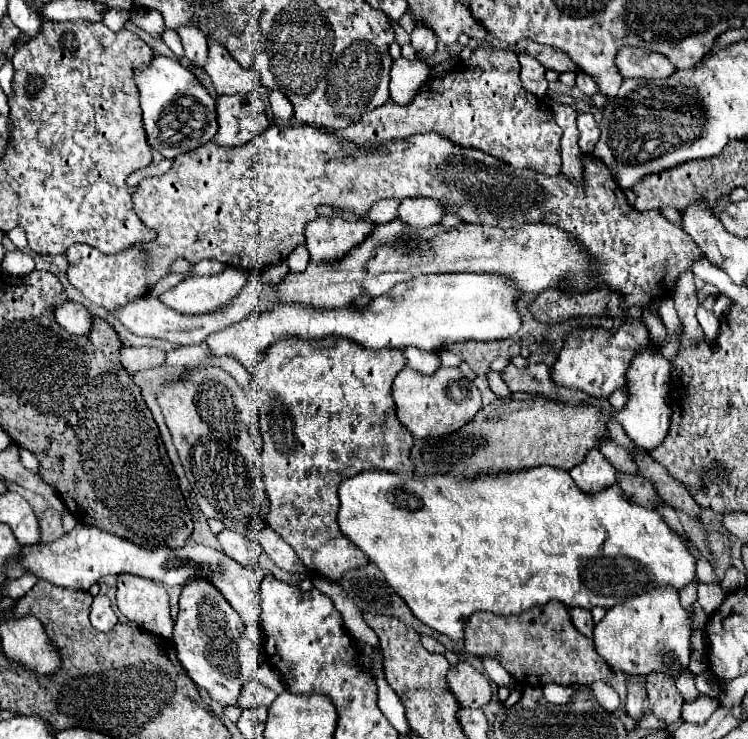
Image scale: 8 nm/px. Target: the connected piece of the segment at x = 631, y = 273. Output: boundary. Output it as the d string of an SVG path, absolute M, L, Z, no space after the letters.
M272 123L266 131L258 133L244 145L230 149L208 141L198 149L178 155L168 173L142 179L132 193L134 211L146 227L158 233L158 237L146 245L134 245L126 253L116 255L104 255L94 247L78 243L66 251L70 263L68 279L94 305L114 309L134 297L146 295L162 277L168 275L170 263L178 257L190 263L216 259L230 267L242 267L248 271L260 271L286 261L292 249L304 243L304 227L318 217L316 207L322 203L362 217L380 199L434 197L446 205L446 213L454 213L466 223L498 225L502 229L526 225L530 221L548 221L550 225L558 225L566 233L574 235L598 261L600 287L620 293L628 307L644 307L656 299L666 299L672 293L680 273L690 271L692 261L702 255L698 245L690 241L690 235L682 227L670 223L660 209L640 213L632 205L628 207L624 191L602 161L592 155L586 155L582 161L584 183L574 185L564 175L546 177L530 169L514 169L482 151L462 149L460 145L438 137L436 133L408 137L406 141L386 141L386 145L356 145L352 141L342 141L334 135L322 133L314 127Z

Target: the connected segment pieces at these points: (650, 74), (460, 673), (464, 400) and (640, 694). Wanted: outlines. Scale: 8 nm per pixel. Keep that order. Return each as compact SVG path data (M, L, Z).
M622 47L616 57L616 65L624 79L644 77L644 79L662 79L670 77L676 69L660 53L642 49L642 47Z
M460 661L458 665L450 667L448 685L450 685L452 693L456 695L460 707L480 709L492 697L492 689L490 689L488 679L466 661Z
M404 367L394 379L394 401L400 421L408 431L418 437L440 437L464 427L482 409L482 395L474 381L466 379L458 367L440 367L434 375L422 375L410 367Z
M626 675L626 687L628 687L628 701L626 701L626 711L632 715L632 719L642 717L642 707L646 699L646 677L638 675Z

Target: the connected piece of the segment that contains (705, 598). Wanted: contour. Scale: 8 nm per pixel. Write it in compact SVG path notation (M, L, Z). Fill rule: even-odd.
M696 581L696 589L698 589L700 605L704 607L704 611L706 611L708 615L712 615L714 609L718 609L720 601L726 597L726 593L722 591L722 587L716 585L716 583L702 583L702 581Z

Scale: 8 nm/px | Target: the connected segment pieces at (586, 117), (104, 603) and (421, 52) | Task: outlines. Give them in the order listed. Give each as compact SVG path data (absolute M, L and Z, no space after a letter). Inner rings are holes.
M580 113L578 115L578 129L580 129L580 149L584 153L592 153L598 137L600 137L600 129L594 121L594 115Z
M96 595L92 609L90 609L90 621L96 631L112 631L118 623L116 613L110 607L110 599L106 595Z
M416 21L416 27L414 27L410 37L412 37L414 49L418 51L418 57L426 57L426 55L436 51L438 37L426 25L422 25L422 21Z

